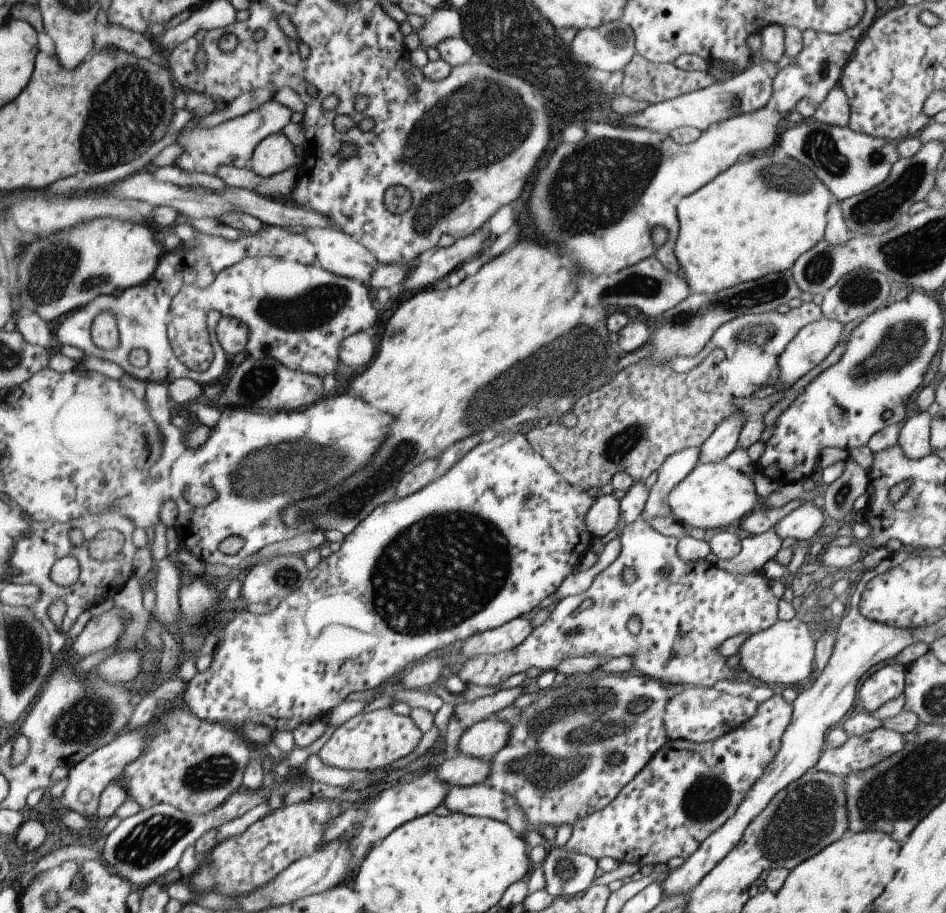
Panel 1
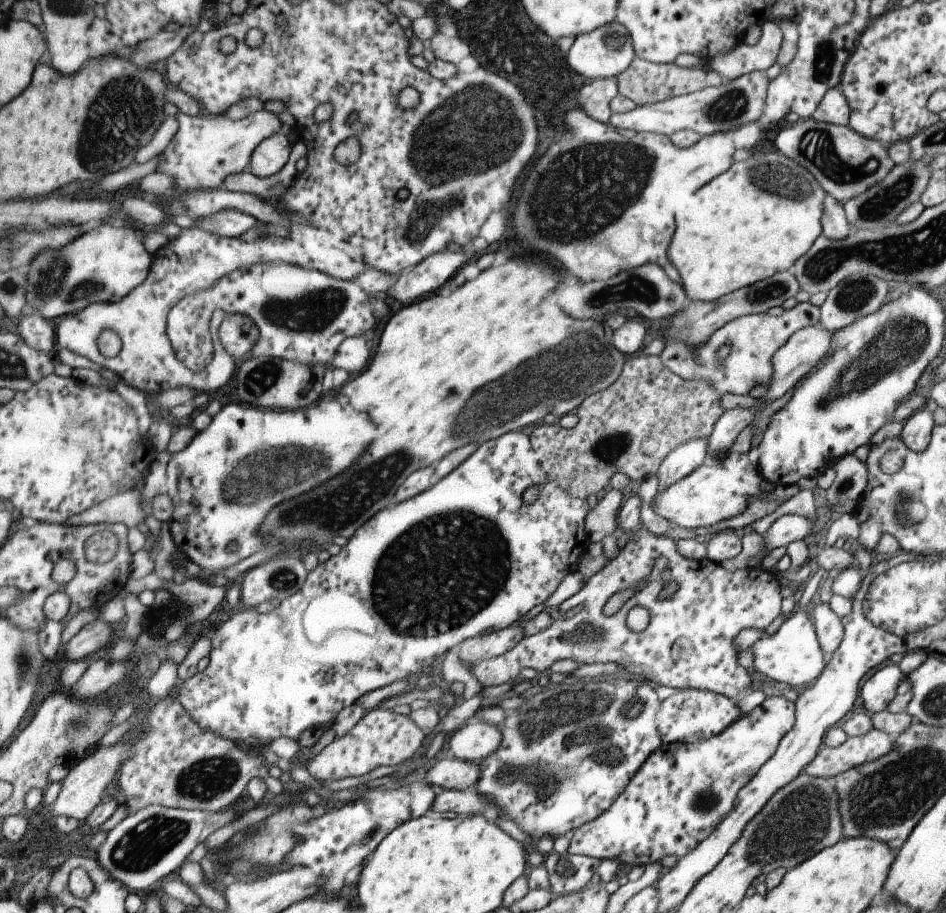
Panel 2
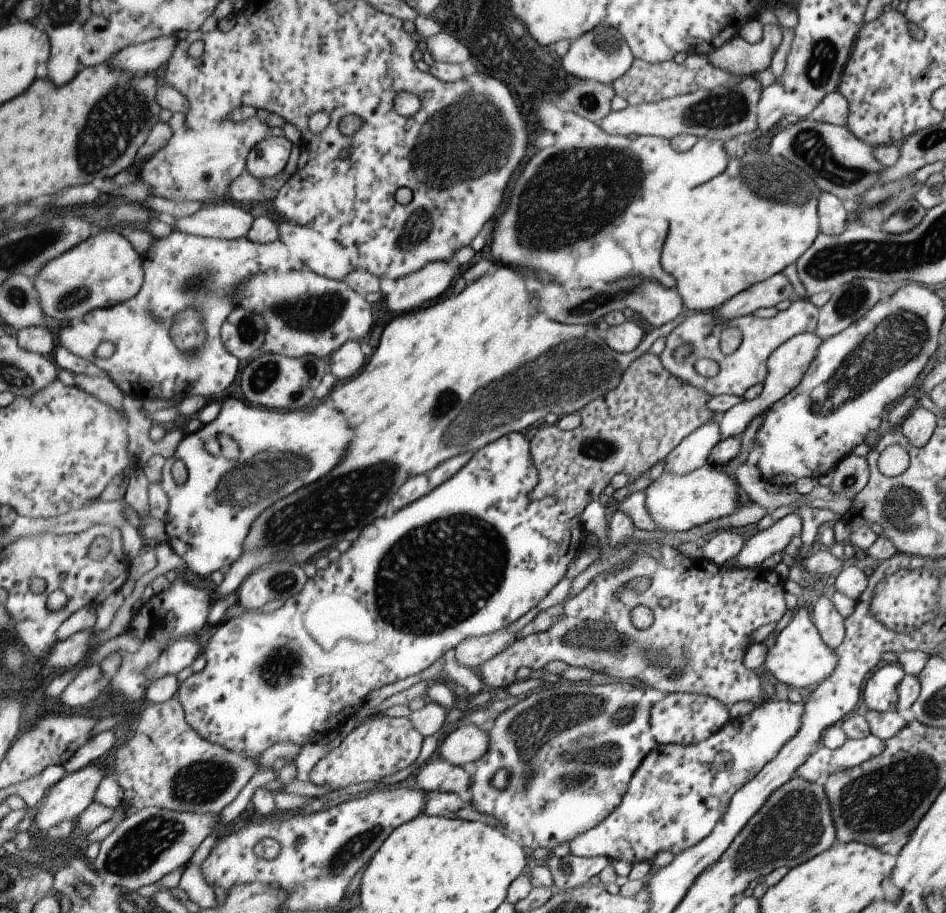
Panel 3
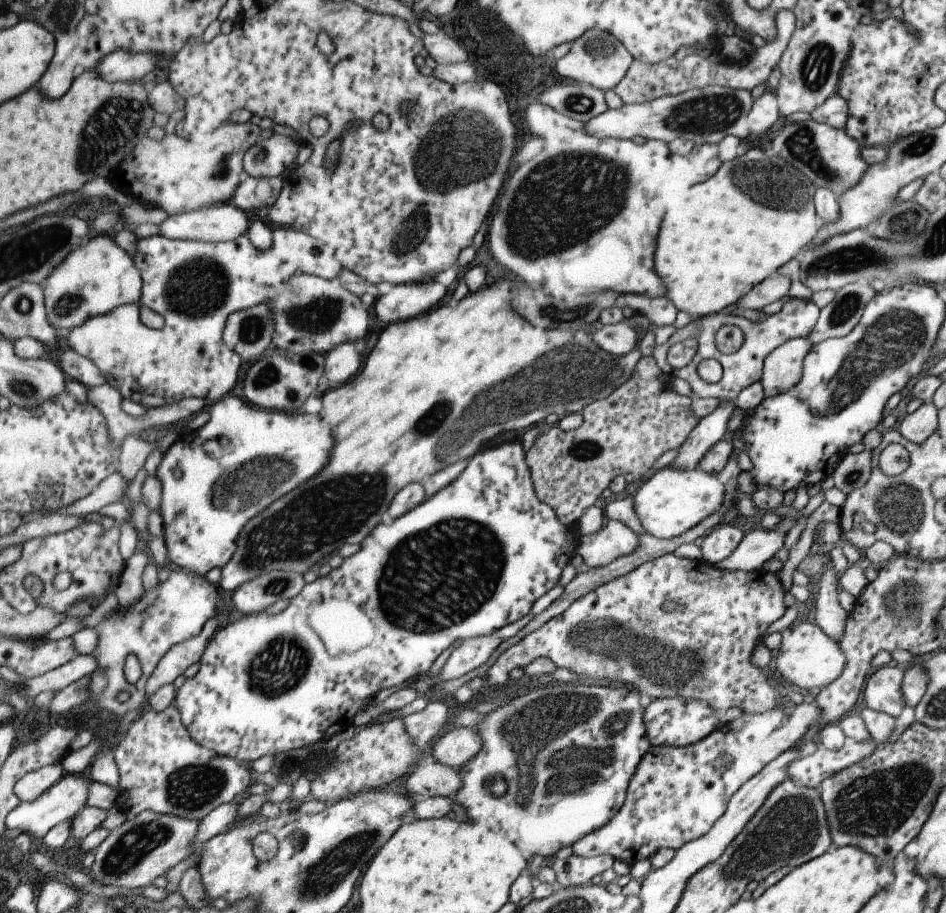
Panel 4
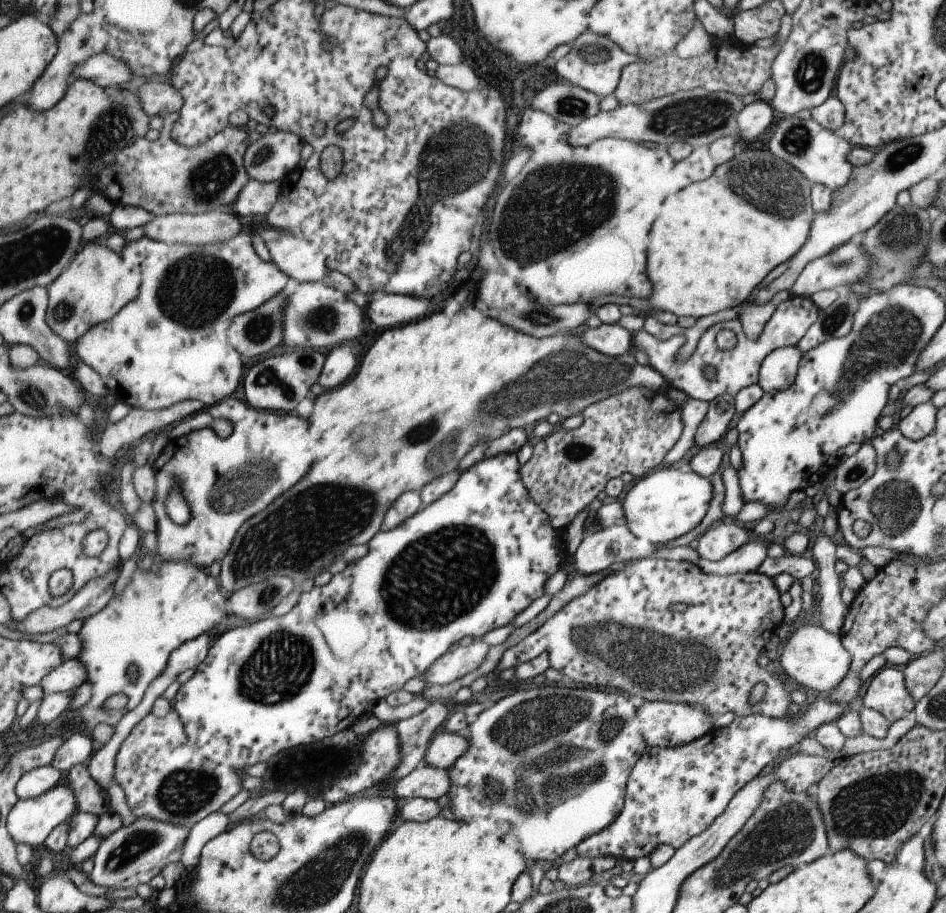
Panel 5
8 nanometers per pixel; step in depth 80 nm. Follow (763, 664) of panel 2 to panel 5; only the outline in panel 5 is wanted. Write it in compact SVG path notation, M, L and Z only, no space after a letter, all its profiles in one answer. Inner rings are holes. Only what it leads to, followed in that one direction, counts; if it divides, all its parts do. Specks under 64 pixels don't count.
M802 624L794 632L783 634L778 661L783 672L799 686L827 694L846 675L850 654L841 646L838 634L827 632L821 625Z

